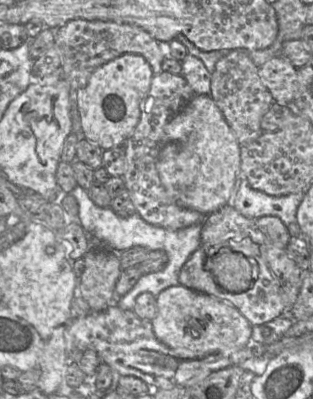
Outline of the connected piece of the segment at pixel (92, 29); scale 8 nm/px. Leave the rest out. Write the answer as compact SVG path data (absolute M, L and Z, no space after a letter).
M70 20L56 31L56 44L61 54L62 79L68 83L70 94L71 92L76 92L77 97L78 91L86 86L89 77L96 68L125 53L134 53L143 56L150 64L154 75L163 71L162 63L164 61L164 54L160 47L160 42L153 38L147 31L136 25L102 20Z

